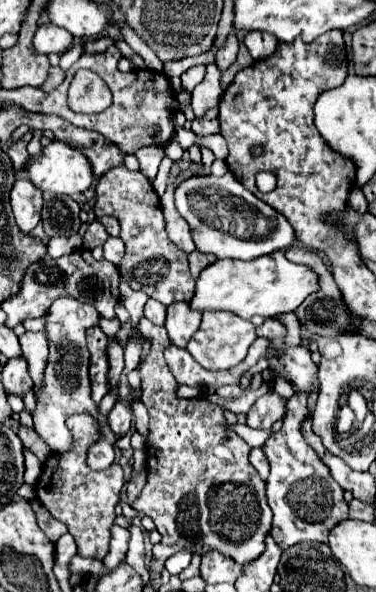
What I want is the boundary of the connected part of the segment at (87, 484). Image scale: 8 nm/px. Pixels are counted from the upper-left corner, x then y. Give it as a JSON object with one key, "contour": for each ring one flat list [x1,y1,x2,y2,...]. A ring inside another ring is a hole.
{"contour":[[75,413,67,417,67,429,71,431,71,449,65,453,53,453,43,463,41,477,35,485,37,501,51,513,51,517,63,521,69,527,77,543,77,553,91,559,103,559,109,553,111,525,115,521,115,505,119,503,123,487,123,467,111,465,103,471,91,471,85,465,85,453,95,439,101,439,99,423,89,413]]}

